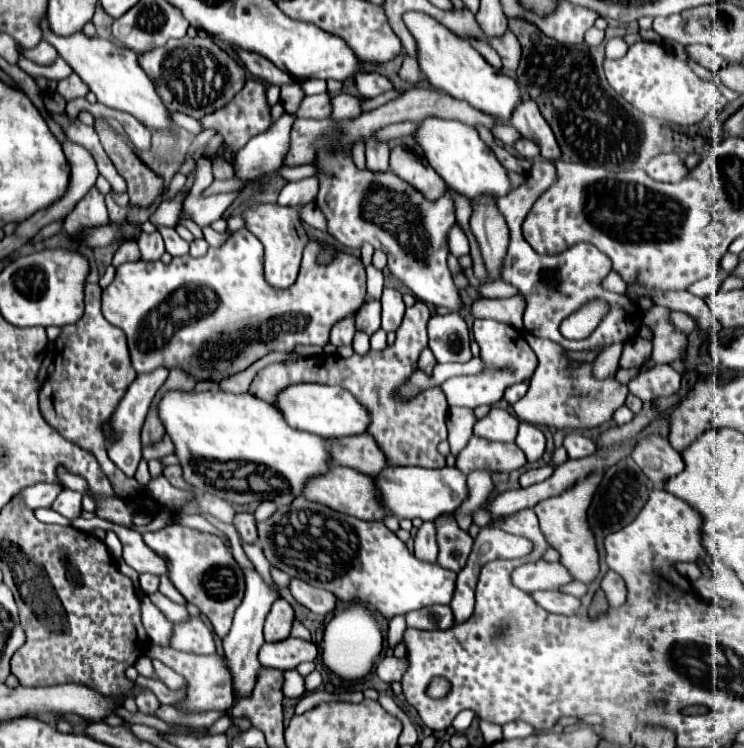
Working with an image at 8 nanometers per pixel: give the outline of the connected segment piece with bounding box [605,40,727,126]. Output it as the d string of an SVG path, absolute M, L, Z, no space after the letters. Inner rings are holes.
M647 40L633 44L619 60L605 60L605 76L611 88L633 108L665 122L683 126L697 124L703 122L711 112L723 112L727 106L727 100L713 82L699 78L687 62L665 46Z

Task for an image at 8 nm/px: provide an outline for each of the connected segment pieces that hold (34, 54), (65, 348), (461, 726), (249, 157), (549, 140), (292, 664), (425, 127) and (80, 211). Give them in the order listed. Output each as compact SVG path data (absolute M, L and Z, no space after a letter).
M41 40L35 48L23 48L17 44L17 50L21 56L25 56L25 58L29 58L41 66L49 66L57 58L57 50L47 40Z
M85 284L85 312L79 322L63 326L57 344L55 372L47 376L39 392L39 408L43 418L59 432L63 438L75 442L77 446L93 452L113 484L113 490L123 498L133 498L143 486L135 478L127 478L109 460L105 452L103 422L109 420L119 398L125 394L127 386L135 380L135 370L129 360L129 350L123 330L109 324L101 314L101 286Z
M463 710L463 712L453 720L453 728L455 728L457 732L463 732L463 730L467 730L467 728L471 726L473 718L475 718L475 712L471 712L471 710Z
M283 114L265 132L253 136L237 154L233 172L241 180L255 180L263 174L273 174L283 166L283 150L287 150L287 134L291 130L293 114Z
M523 100L517 108L515 114L511 116L511 124L519 130L519 134L527 140L533 140L539 146L539 154L545 160L557 160L559 158L559 146L555 142L555 136L551 128L547 126L545 118L539 112L539 106L531 100Z
M285 638L281 642L265 642L259 650L259 662L263 668L293 670L301 662L311 662L317 658L317 646L299 638Z
M425 118L417 130L417 142L423 148L425 158L435 168L435 172L445 180L449 188L467 196L469 200L477 196L491 196L503 198L511 192L509 172L497 160L493 150L479 138L473 126L467 126L459 120L439 120L439 118Z
M93 186L83 196L83 200L79 200L75 208L65 216L63 228L67 234L71 234L71 230L79 230L79 226L99 226L99 222L107 222L107 218L109 216L105 208L105 198L97 190L97 186Z

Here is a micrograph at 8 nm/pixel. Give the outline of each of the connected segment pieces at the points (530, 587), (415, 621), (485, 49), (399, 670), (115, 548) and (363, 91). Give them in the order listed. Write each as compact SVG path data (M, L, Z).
M531 562L523 564L513 570L511 580L517 588L523 592L535 592L535 590L559 590L561 586L573 582L573 576L567 572L567 568L561 566L561 562Z
M427 606L409 612L405 614L405 622L411 628L423 628L423 630L447 630L453 626L449 606Z
M474 38L469 39L471 45L497 70L502 69L502 61L500 56L487 44L487 42L483 42L480 40L475 40Z
M395 656L385 658L377 668L375 674L383 680L383 682L397 682L403 676L403 670L407 668L405 660L397 660Z
M109 530L103 542L105 542L105 546L107 546L107 550L109 550L109 554L111 554L111 558L119 562L119 560L121 560L121 542L119 542L119 538L117 538L117 534L115 534L113 530Z
M377 72L359 74L359 78L355 78L355 84L357 84L357 90L363 98L375 98L375 96L381 96L381 94L393 90L393 84Z

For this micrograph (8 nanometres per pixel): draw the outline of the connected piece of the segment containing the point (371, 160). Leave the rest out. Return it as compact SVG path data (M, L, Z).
M371 134L365 140L367 146L367 166L373 170L387 170L389 168L389 144L375 140L375 134Z

